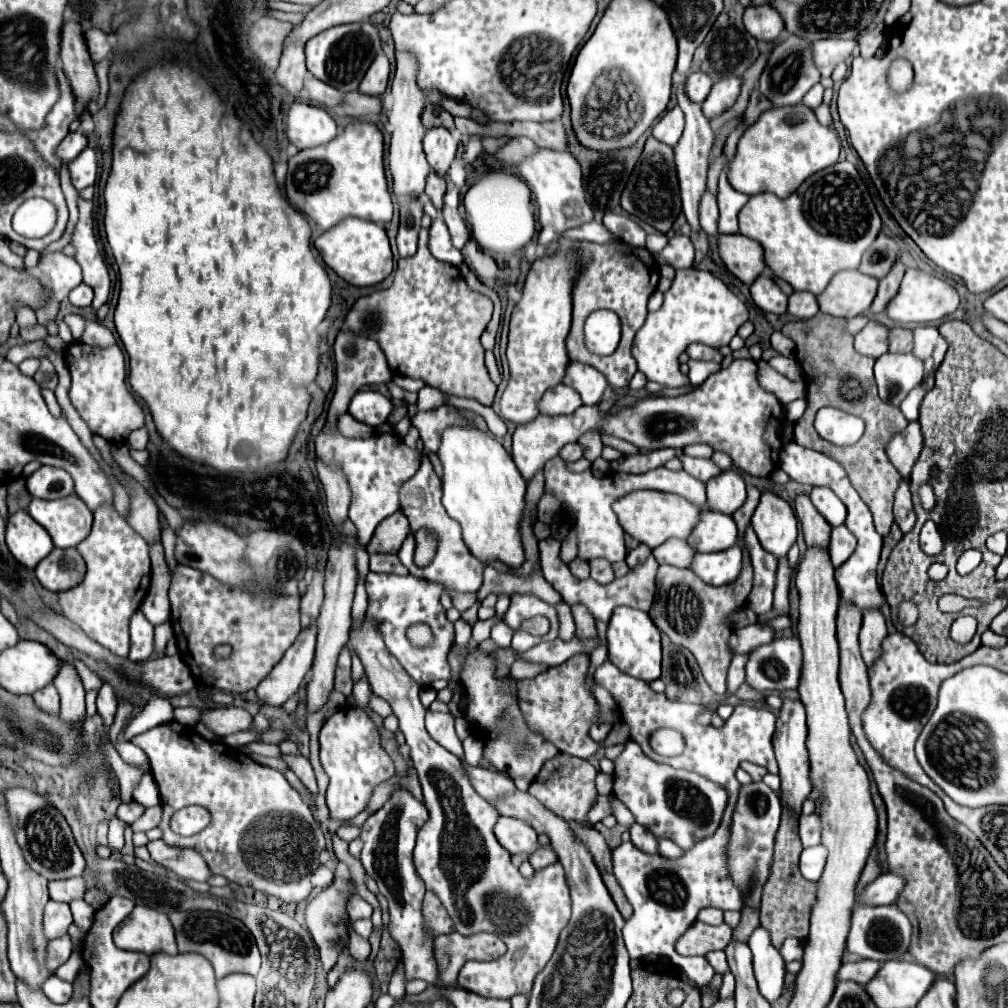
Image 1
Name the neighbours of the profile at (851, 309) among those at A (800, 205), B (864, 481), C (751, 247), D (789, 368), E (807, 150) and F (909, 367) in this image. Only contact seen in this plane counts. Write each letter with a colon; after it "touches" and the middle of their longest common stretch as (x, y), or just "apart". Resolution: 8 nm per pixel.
A: touches (833, 276)
B: touches (832, 315)
C: apart
D: apart
E: apart
F: apart

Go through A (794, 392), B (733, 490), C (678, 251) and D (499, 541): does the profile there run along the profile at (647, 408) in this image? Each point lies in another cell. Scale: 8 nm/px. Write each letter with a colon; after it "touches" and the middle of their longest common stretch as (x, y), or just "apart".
A: touches (765, 388)
B: touches (739, 470)
C: apart
D: touches (518, 468)

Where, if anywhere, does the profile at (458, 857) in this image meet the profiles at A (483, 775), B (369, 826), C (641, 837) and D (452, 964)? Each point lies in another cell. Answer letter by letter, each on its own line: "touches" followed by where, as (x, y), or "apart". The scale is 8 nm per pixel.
A: touches (470, 781)
B: touches (415, 844)
C: apart
D: touches (478, 959)

